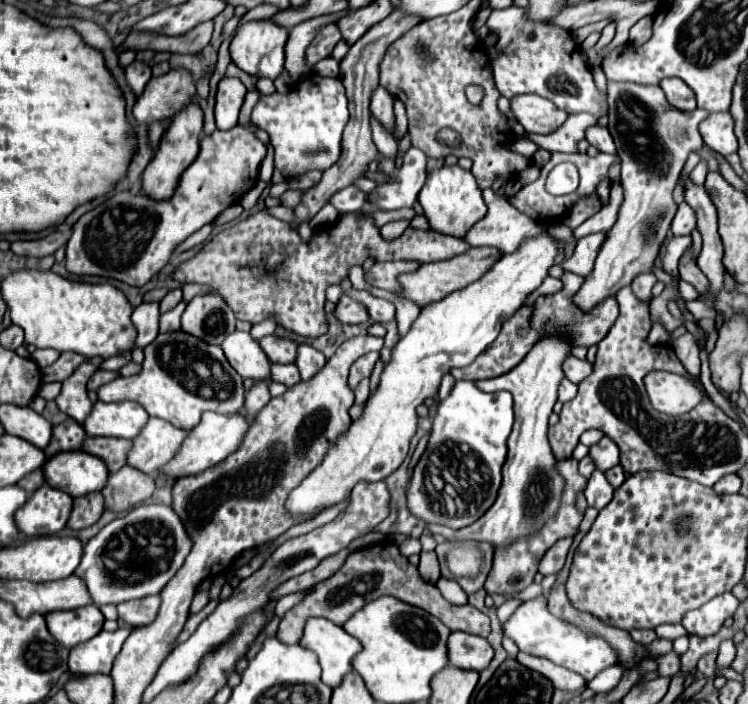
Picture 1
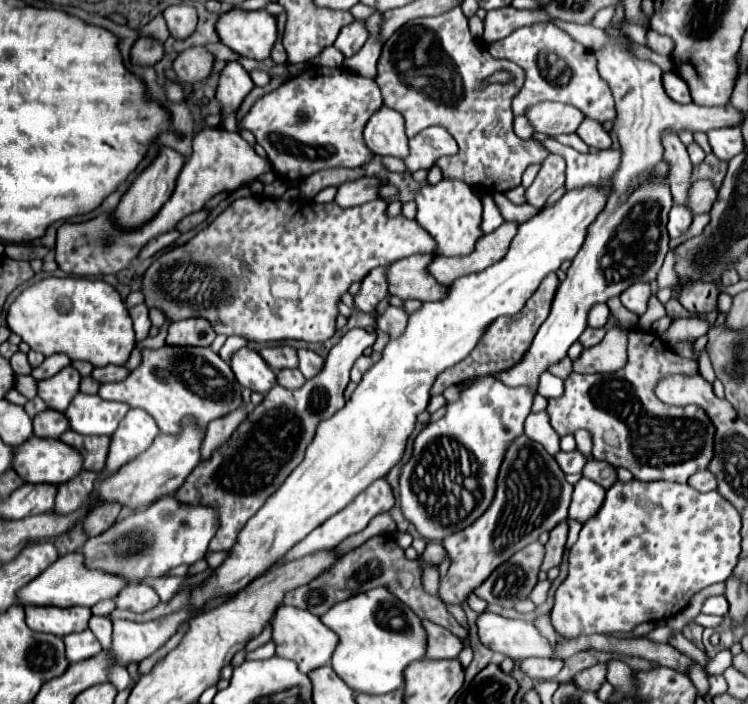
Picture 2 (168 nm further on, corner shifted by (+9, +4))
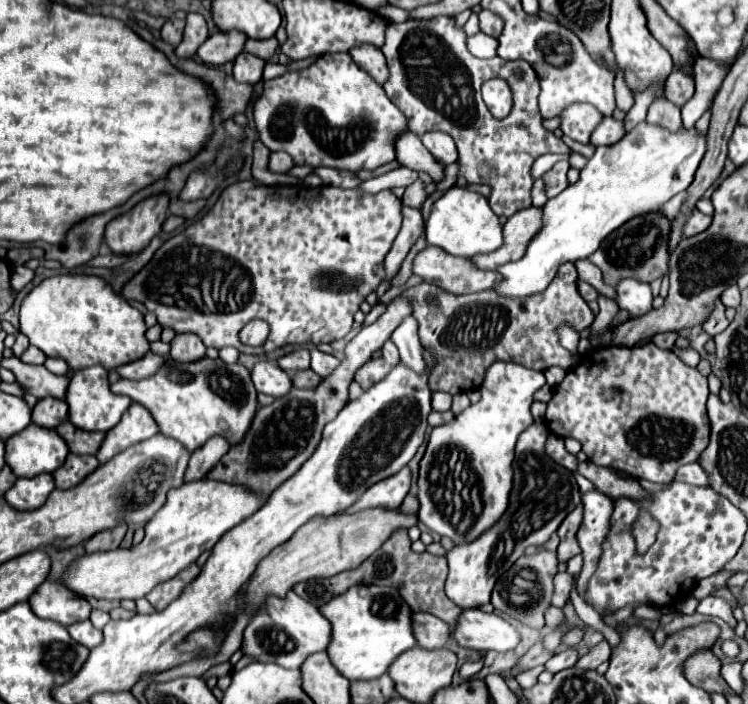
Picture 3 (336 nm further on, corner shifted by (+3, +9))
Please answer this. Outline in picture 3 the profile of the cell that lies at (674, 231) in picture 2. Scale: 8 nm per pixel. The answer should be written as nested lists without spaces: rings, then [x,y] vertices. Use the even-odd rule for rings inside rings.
[[[695,209],[695,211],[691,213],[691,217],[689,217],[685,229],[683,229],[683,235],[685,235],[685,237],[693,237],[695,233],[705,231],[705,229],[711,225],[711,221],[713,221],[713,217],[703,215],[699,209]]]

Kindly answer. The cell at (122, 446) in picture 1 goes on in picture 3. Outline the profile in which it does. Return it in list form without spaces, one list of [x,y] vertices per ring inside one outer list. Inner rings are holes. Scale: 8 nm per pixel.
[[[69,421],[59,425],[55,431],[65,439],[69,451],[75,455],[95,455],[105,439],[105,433],[99,433],[99,431],[89,433],[89,431],[77,429]]]

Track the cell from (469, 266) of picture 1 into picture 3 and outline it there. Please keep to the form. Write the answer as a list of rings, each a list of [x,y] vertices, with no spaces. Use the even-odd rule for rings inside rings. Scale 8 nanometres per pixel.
[[[527,207],[511,215],[503,227],[505,243],[493,253],[475,255],[473,263],[479,269],[487,271],[497,269],[499,265],[505,265],[509,261],[517,261],[519,257],[523,257],[527,245],[531,243],[531,237],[539,231],[539,225],[543,223],[541,219],[543,219],[543,207]]]

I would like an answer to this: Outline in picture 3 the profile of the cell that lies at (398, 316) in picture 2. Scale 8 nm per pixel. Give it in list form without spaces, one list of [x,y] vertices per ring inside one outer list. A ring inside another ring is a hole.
[[[407,317],[399,329],[395,329],[391,341],[397,345],[401,363],[413,369],[415,373],[425,373],[427,365],[423,361],[423,345],[417,335],[417,321],[413,317]]]

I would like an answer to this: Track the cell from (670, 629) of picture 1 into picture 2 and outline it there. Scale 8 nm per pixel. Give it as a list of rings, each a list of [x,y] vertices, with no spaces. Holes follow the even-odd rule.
[[[699,614],[697,618],[693,618],[693,624],[699,624],[699,626],[703,626],[703,628],[717,628],[721,622],[723,622],[723,618],[719,616]]]

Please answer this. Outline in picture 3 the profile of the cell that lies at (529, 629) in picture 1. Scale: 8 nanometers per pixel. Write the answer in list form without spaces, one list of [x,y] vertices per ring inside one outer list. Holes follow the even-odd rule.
[[[467,609],[451,627],[451,639],[459,647],[485,651],[511,651],[519,643],[519,633],[497,613],[483,613],[481,609]]]

